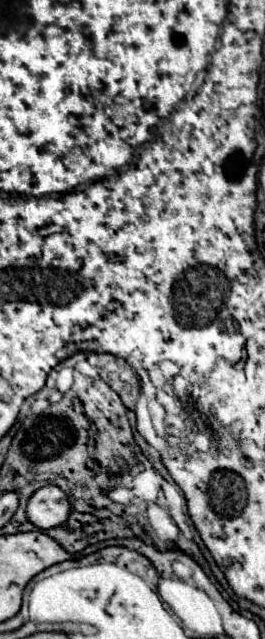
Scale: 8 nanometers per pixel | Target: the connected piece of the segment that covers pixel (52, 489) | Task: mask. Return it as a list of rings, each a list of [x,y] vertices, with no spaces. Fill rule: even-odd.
[[[45,485],[35,491],[27,503],[27,519],[39,529],[59,527],[69,519],[69,497],[57,485]]]

